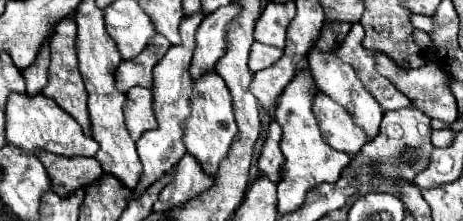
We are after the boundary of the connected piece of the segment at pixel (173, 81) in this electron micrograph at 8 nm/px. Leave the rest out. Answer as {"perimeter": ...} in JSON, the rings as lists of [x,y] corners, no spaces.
{"perimeter":[[[185,16],[181,20],[181,28],[179,28],[181,44],[171,46],[169,52],[157,62],[157,68],[153,68],[153,76],[155,76],[153,110],[157,117],[158,127],[155,132],[145,132],[137,140],[137,152],[139,152],[139,158],[143,162],[143,174],[141,174],[137,188],[133,190],[135,198],[141,196],[161,176],[165,176],[165,172],[169,172],[169,168],[173,168],[185,154],[181,122],[184,122],[191,112],[189,94],[191,94],[193,80],[189,76],[189,62],[191,62],[191,54],[195,48],[195,32],[197,32],[201,20],[203,20],[203,16]]]}

